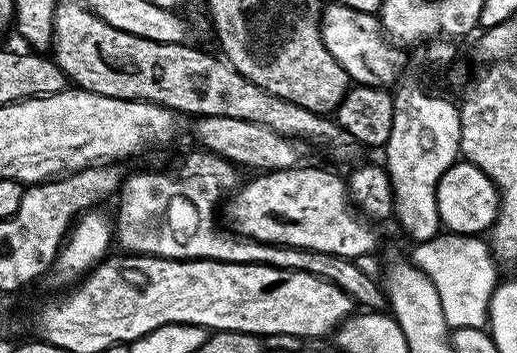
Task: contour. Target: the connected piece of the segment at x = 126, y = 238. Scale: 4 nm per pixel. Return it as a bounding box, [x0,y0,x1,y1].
[116,150,257,264]

